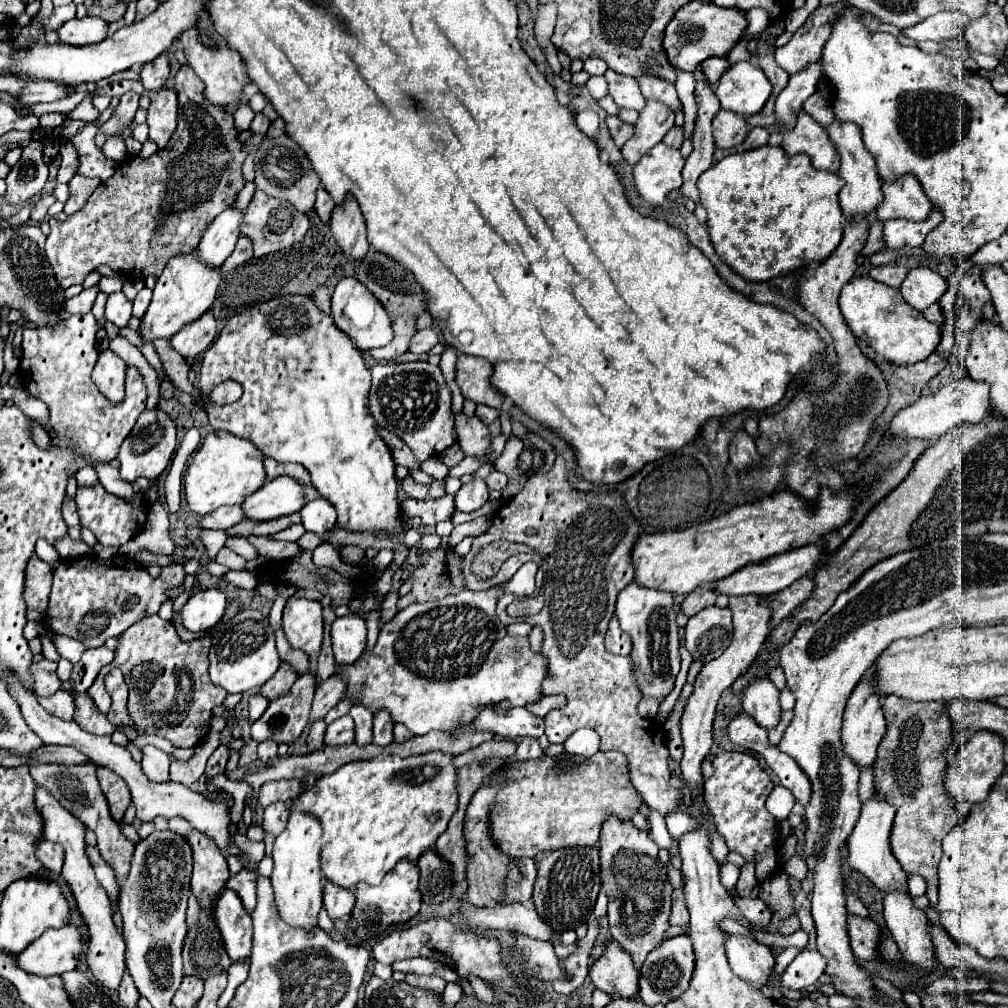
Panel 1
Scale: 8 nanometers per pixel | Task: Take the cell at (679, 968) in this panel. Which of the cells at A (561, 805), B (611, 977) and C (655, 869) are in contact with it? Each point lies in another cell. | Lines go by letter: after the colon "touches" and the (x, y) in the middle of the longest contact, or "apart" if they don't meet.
A: apart
B: touches (638, 985)
C: touches (648, 954)

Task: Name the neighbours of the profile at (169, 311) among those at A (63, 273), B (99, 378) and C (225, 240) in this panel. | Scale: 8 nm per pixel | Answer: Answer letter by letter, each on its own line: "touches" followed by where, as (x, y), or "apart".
A: touches (174, 256)
B: apart
C: touches (205, 263)

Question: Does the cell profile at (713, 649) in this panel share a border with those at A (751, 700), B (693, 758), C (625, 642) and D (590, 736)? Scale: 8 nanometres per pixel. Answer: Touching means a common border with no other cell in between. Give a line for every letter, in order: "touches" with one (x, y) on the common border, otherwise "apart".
A: apart
B: touches (731, 636)
C: apart
D: apart

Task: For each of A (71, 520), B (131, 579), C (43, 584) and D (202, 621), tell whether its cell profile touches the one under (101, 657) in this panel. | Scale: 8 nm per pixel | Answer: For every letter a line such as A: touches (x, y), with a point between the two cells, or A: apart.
A: apart
B: touches (96, 646)
C: apart
D: apart

